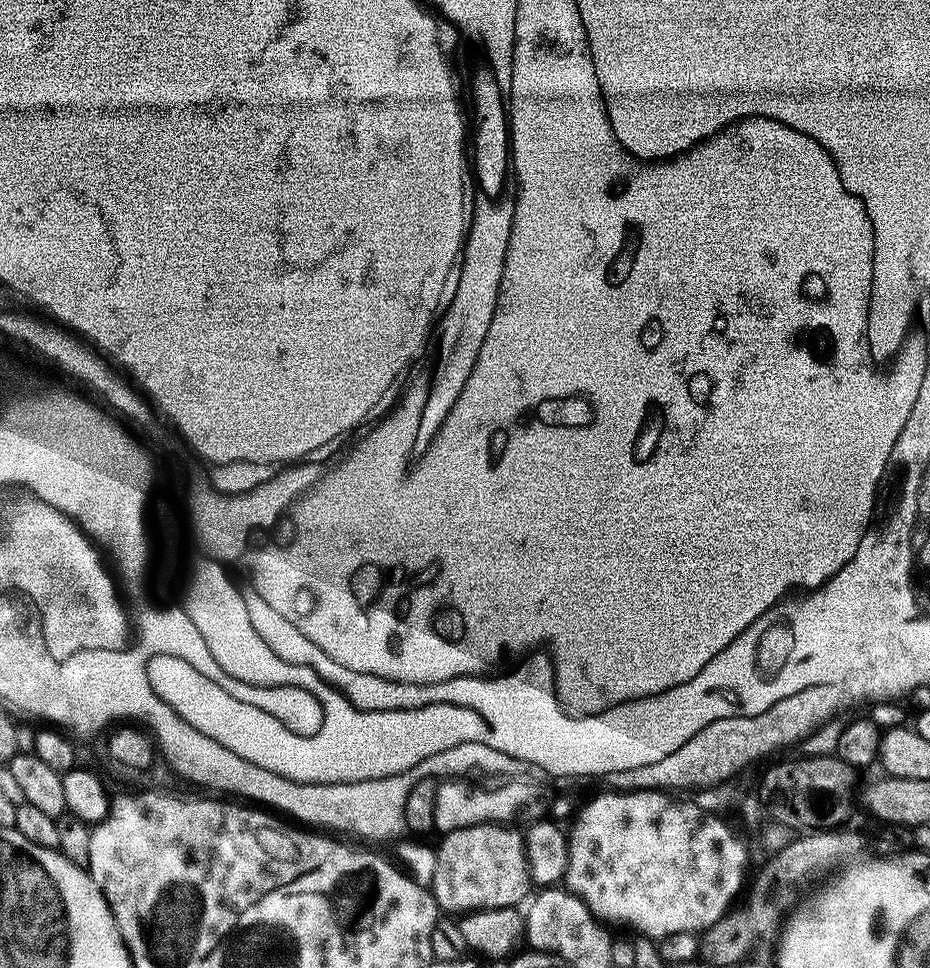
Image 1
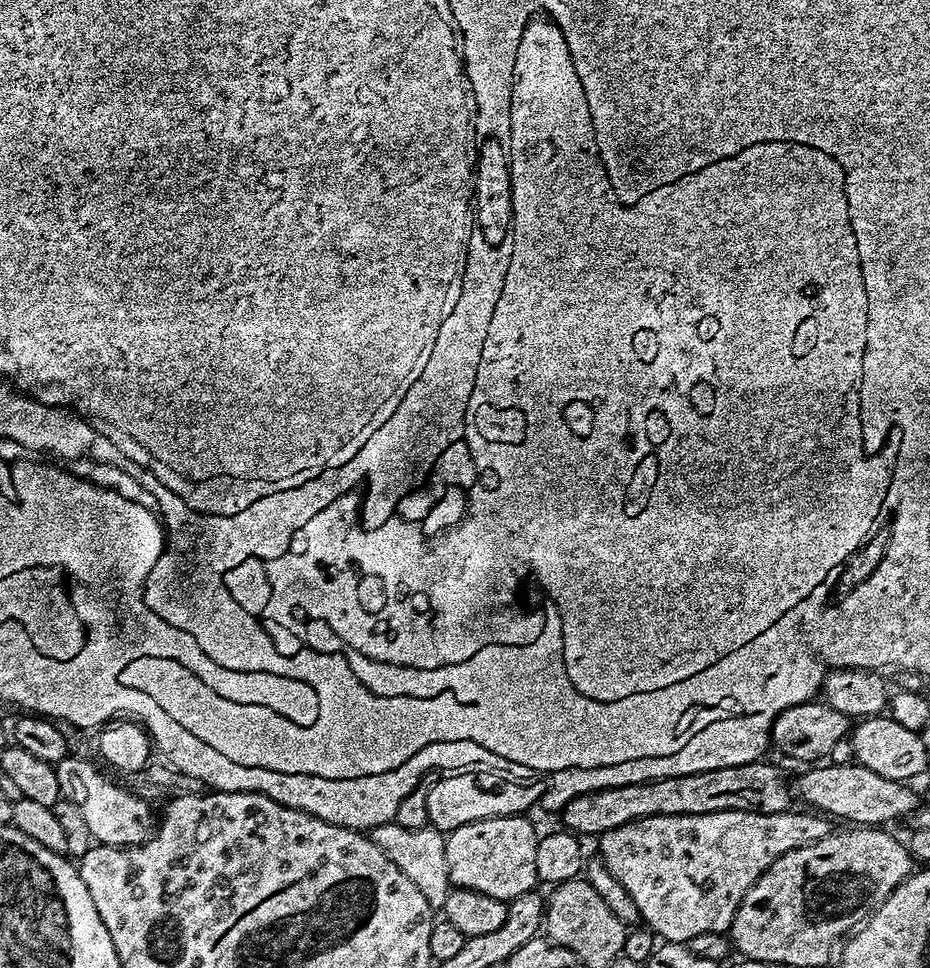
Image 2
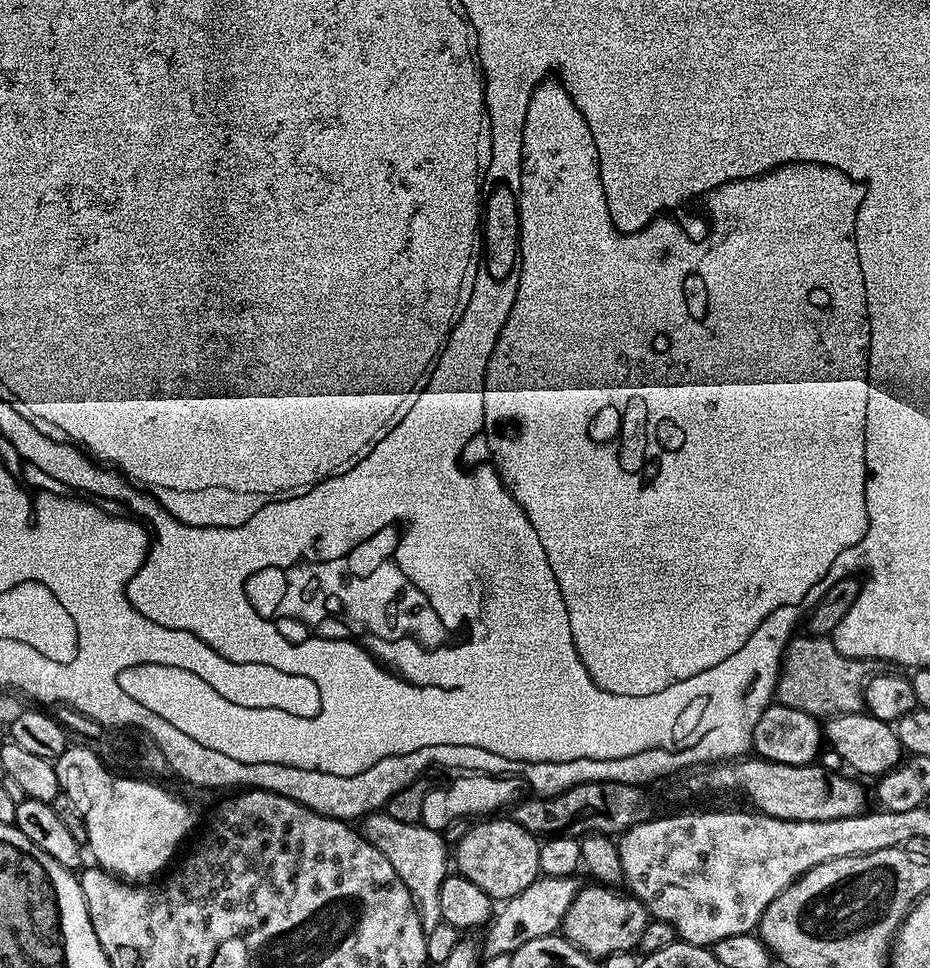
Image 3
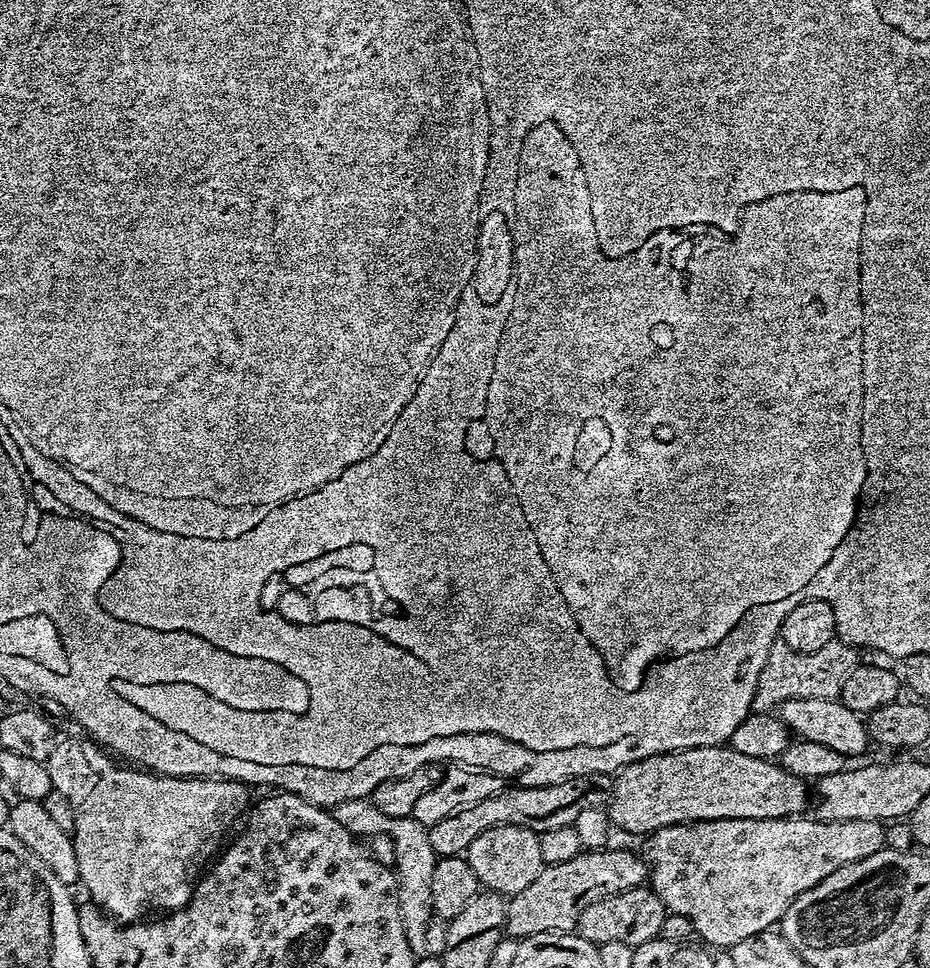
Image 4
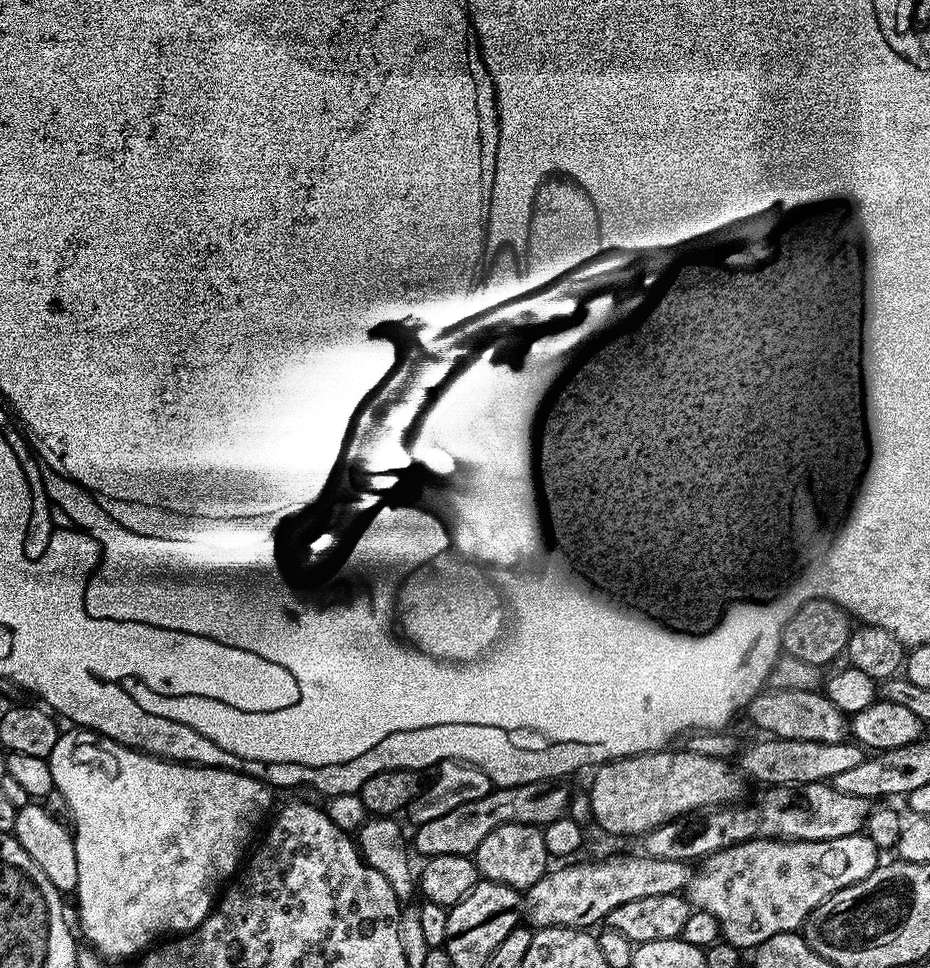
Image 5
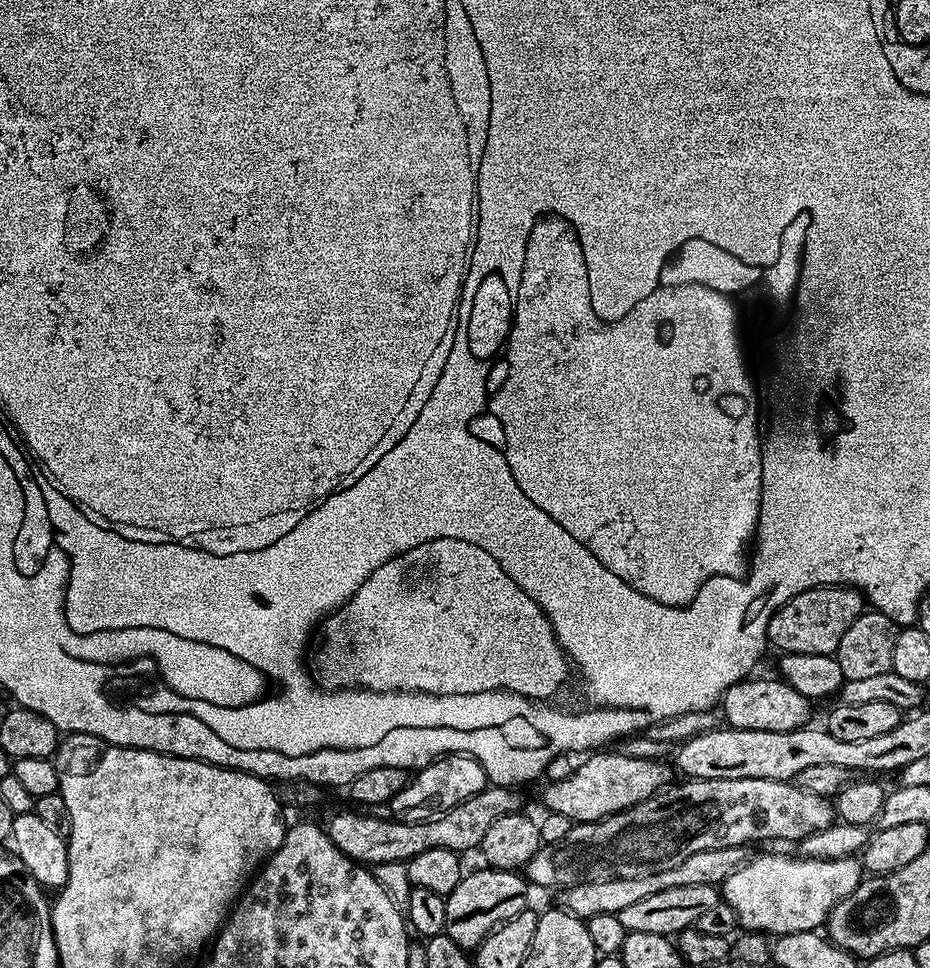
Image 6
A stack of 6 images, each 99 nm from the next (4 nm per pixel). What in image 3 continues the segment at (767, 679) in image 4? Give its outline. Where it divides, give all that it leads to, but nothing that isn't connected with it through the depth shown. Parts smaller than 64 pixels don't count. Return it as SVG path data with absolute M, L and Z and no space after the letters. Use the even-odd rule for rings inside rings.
M811 634L793 635L784 650L784 659L780 662L780 674L776 677L775 703L794 711L808 712L817 718L838 716L845 712L859 712L864 705L864 688L866 677L869 675L869 661L864 658L844 656L831 639Z

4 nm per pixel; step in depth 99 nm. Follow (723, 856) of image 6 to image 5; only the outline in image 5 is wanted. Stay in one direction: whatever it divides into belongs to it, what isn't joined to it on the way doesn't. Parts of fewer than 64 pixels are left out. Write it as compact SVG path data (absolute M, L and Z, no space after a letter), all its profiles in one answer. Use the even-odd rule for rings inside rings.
M647 854L641 856L612 856L609 860L596 860L593 864L568 864L565 868L554 867L538 878L523 893L522 916L533 929L578 928L591 929L591 924L607 921L610 910L637 898L654 898L654 894L678 894L687 889L693 869L685 861L670 858L654 858Z

